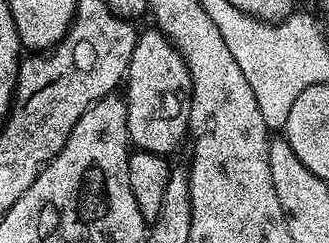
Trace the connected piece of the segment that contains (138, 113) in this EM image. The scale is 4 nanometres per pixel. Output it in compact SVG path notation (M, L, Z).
M143 31L136 42L136 50L132 50L132 62L125 85L124 99L132 109L130 114L130 138L135 149L151 152L157 156L169 157L185 141L190 127L190 95L192 82L186 59L178 53L177 48L163 32Z

